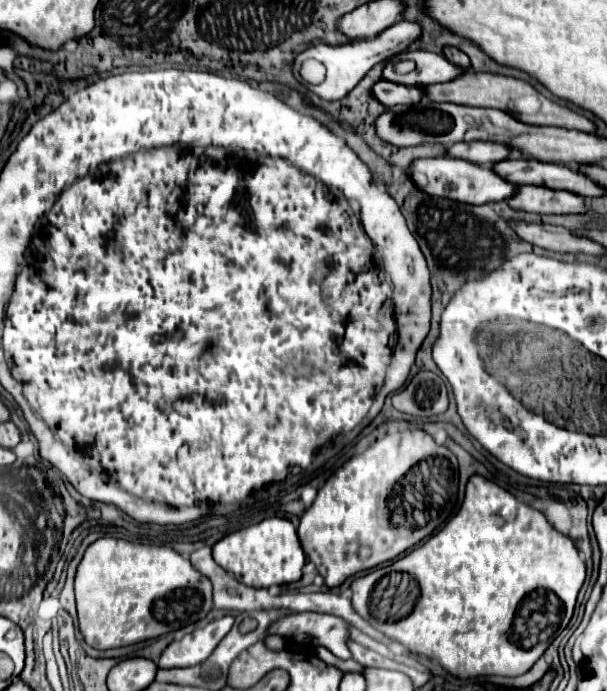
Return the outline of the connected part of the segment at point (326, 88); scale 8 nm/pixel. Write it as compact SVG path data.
M398 21L396 25L392 25L390 29L384 29L380 35L372 37L372 39L362 39L362 41L352 41L352 43L346 43L346 45L340 45L340 47L330 47L330 45L312 45L308 47L306 51L302 51L294 61L292 61L292 75L298 73L300 69L300 63L308 57L314 57L318 61L322 61L326 65L326 79L324 83L320 85L308 85L306 89L314 95L318 95L320 99L324 101L336 101L336 99L342 99L350 93L352 87L356 87L356 83L378 63L386 61L388 57L396 55L396 53L402 53L408 49L408 45L420 35L420 27L416 23L410 23L410 21Z

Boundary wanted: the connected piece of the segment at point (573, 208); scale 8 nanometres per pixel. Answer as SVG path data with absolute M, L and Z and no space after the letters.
M536 185L518 187L516 197L508 197L508 205L530 213L586 213L580 195Z

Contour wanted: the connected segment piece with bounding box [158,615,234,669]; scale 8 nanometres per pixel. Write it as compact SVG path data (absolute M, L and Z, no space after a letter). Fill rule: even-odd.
M226 615L222 619L210 621L206 627L196 629L190 635L184 635L180 641L172 641L160 661L158 667L162 669L174 669L174 667L194 667L210 657L210 653L216 649L216 645L224 639L224 635L232 629L234 617Z

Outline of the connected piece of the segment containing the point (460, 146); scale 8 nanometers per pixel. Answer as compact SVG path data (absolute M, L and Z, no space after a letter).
M462 141L462 143L454 143L448 147L450 157L460 157L464 161L472 161L476 165L494 165L502 159L506 159L512 151L506 145L498 145L498 143L488 143L488 141Z

